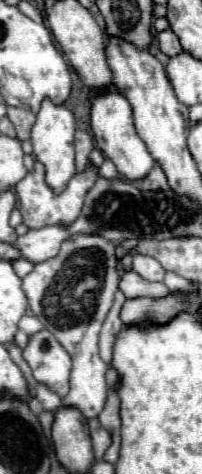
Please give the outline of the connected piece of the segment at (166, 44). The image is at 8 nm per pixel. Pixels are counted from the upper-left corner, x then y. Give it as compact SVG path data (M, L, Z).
M171 29L161 31L157 37L159 37L159 47L161 47L161 51L163 51L165 55L175 57L175 55L179 55L179 53L183 51L183 49L181 49L181 43L179 43L179 39L177 39L177 35L175 35Z

